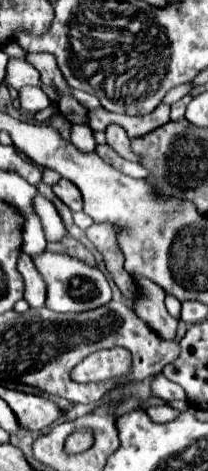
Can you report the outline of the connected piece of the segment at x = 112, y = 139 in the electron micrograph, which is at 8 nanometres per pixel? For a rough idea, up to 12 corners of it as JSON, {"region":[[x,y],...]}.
{"region":[[111,123],[105,129],[107,145],[123,159],[137,161],[123,127]]}

